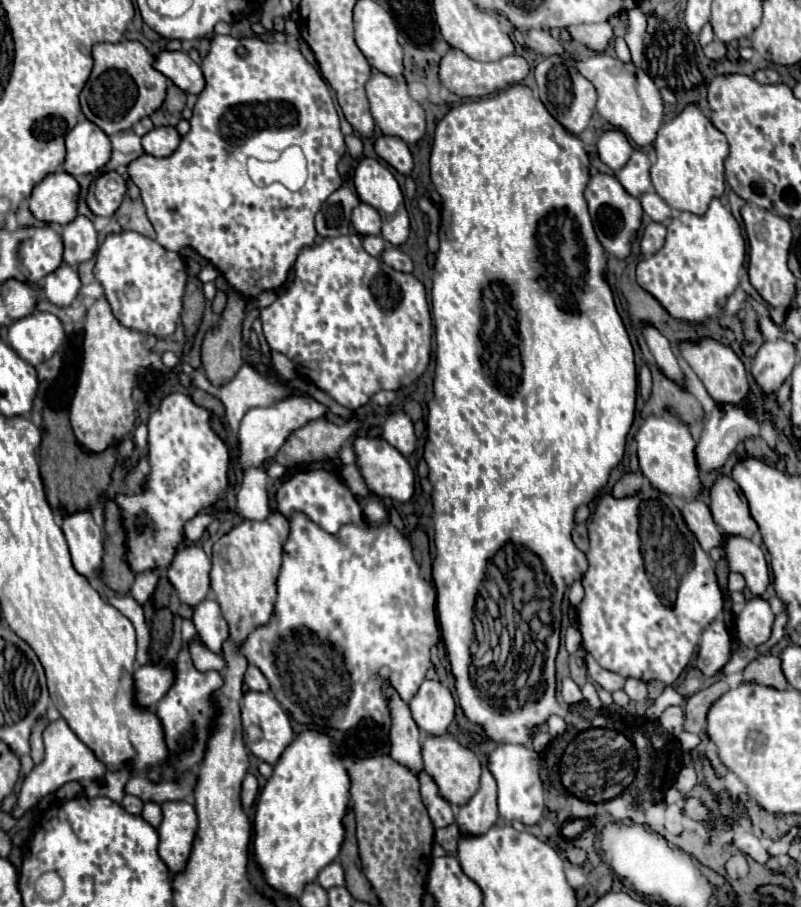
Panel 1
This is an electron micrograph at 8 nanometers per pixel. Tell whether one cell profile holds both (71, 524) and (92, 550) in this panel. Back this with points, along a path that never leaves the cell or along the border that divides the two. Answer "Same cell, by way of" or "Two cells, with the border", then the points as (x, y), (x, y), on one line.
Same cell, by way of (83, 535)

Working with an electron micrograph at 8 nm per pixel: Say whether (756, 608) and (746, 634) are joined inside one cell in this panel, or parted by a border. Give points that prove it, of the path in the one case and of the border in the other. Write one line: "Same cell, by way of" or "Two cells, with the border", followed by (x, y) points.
Same cell, by way of (745, 615)

